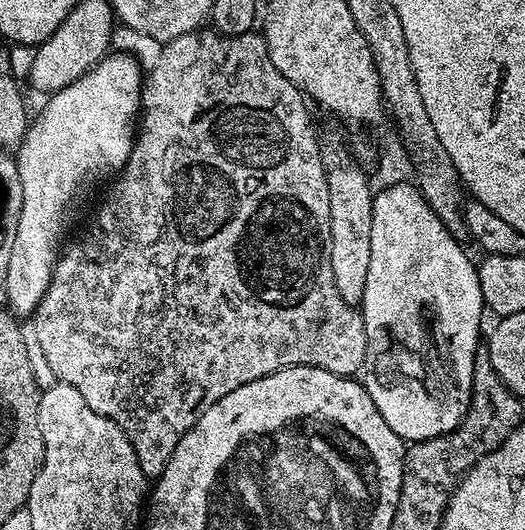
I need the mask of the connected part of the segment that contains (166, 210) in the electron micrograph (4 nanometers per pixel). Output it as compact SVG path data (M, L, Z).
M250 33L243 35L243 45L241 47L257 47L257 59L259 59L259 63L263 63L263 71L261 71L261 65L259 65L257 73L263 73L263 75L259 75L255 79L253 89L241 89L241 93L233 93L233 95L219 95L219 93L213 95L213 93L209 93L203 87L177 87L177 85L167 83L167 48L163 47L160 60L156 63L155 68L149 69L143 79L139 130L135 135L131 157L121 174L112 180L111 186L113 188L106 193L105 200L98 205L97 216L93 219L93 228L90 231L83 232L73 244L70 242L58 254L57 263L53 267L53 276L47 285L47 293L41 298L36 311L31 316L31 322L33 322L31 337L39 345L39 349L43 349L43 357L47 361L47 366L51 368L54 380L71 385L71 389L79 392L83 397L83 401L87 401L87 405L91 405L91 409L95 409L95 413L115 421L115 425L119 425L119 429L123 429L127 441L131 441L131 445L135 449L135 457L139 461L139 465L146 477L160 475L161 470L167 465L171 453L175 453L175 445L179 445L179 441L193 428L195 421L199 421L199 417L203 417L203 413L207 409L211 409L211 405L215 405L215 401L219 401L223 397L227 397L227 393L239 389L239 385L247 385L251 381L259 381L263 377L267 377L276 371L281 371L285 367L318 367L319 369L327 369L327 373L353 377L365 365L365 350L367 349L365 319L354 304L343 301L343 297L339 295L339 289L333 284L333 274L331 273L331 225L329 224L331 201L329 200L329 190L327 189L325 166L321 160L322 140L320 138L317 139L317 131L313 128L313 119L309 116L308 109L305 108L305 103L307 104L306 96L301 94L298 87L291 85L291 81L287 81L287 77L283 77L283 73L279 73L279 69L275 69L275 65L271 65L271 57L267 53L264 34Z

